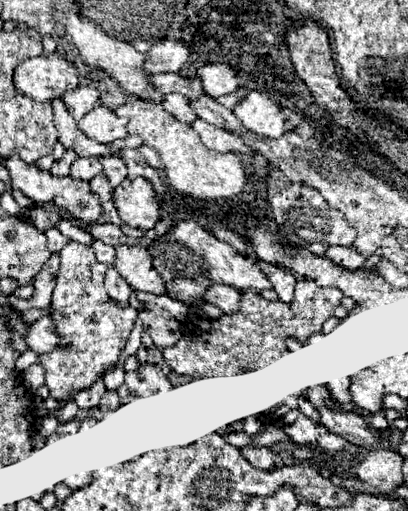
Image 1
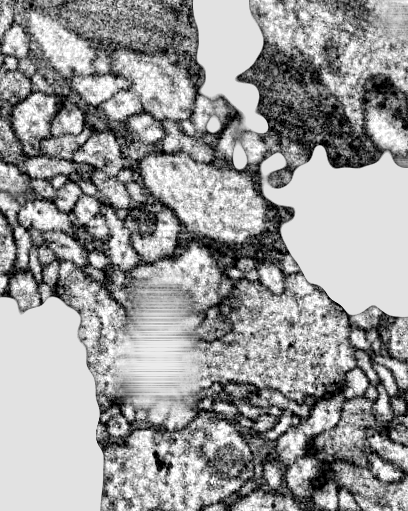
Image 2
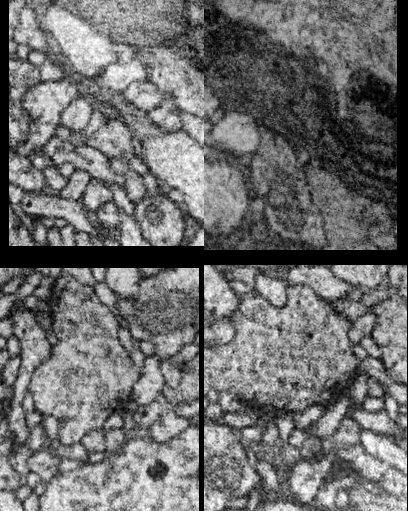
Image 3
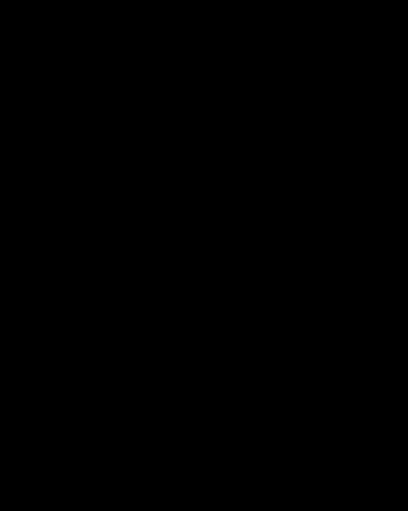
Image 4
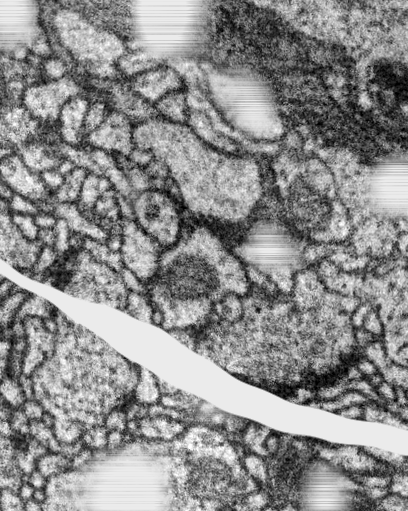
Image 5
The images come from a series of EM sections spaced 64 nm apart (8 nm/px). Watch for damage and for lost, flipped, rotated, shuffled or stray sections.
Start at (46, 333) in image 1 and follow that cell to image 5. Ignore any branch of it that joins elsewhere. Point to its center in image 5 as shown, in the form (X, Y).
(40, 344)

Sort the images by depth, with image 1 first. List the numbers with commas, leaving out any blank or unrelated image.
1, 5, 3, 2

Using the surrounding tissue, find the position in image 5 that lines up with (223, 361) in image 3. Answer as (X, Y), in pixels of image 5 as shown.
(230, 339)

